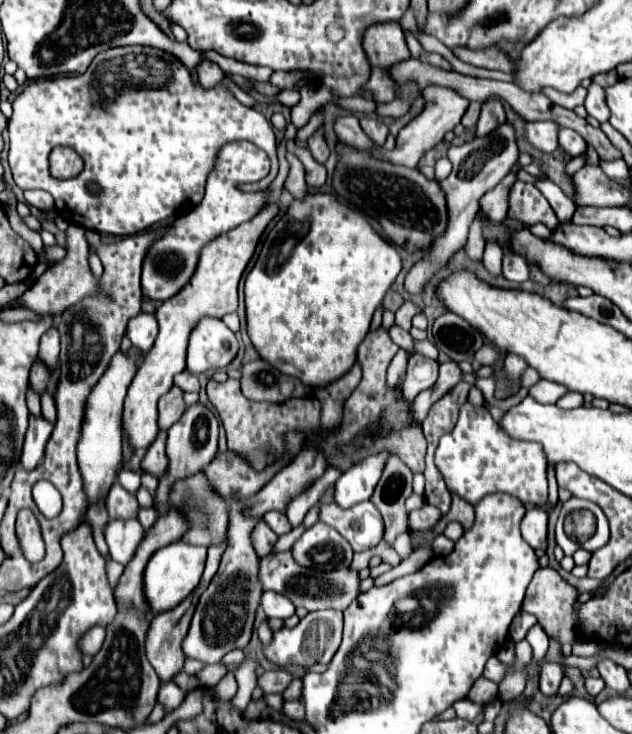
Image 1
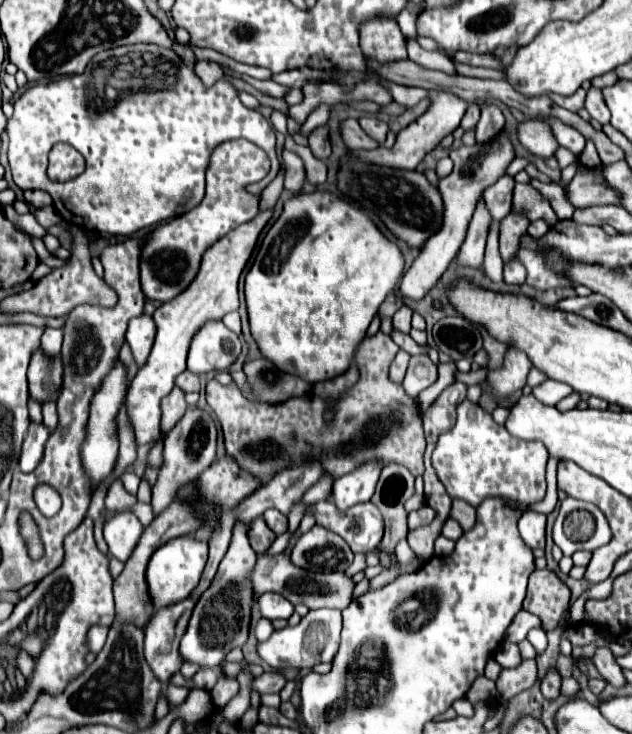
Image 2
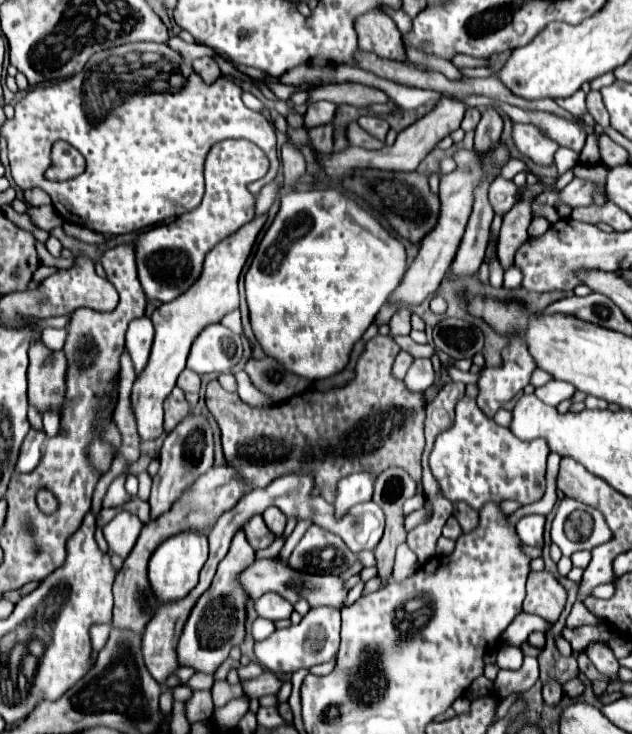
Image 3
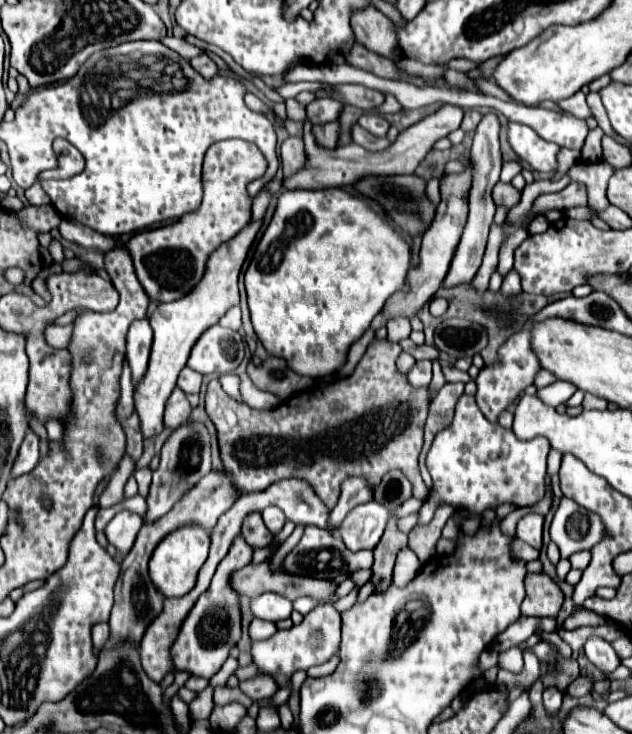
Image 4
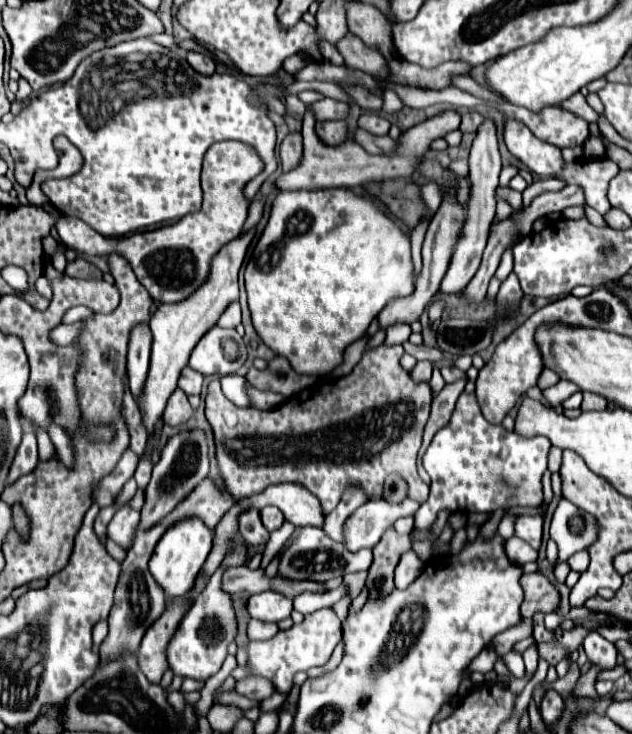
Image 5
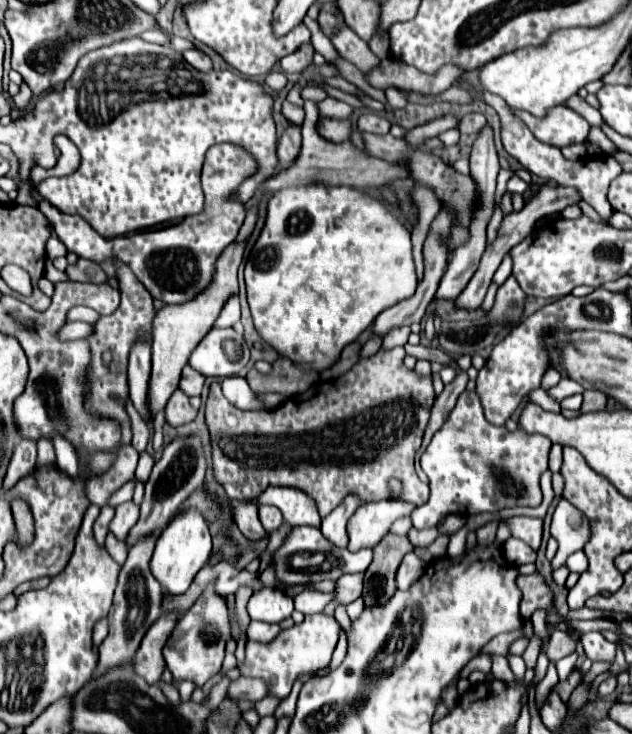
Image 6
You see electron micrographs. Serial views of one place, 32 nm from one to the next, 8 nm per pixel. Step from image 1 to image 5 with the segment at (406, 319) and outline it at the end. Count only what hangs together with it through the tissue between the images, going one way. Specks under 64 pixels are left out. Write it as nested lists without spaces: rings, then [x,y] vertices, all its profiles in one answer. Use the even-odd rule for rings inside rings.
[[[394,324],[392,328],[388,328],[384,344],[388,344],[388,346],[404,344],[408,340],[408,336],[410,336],[410,326],[406,326],[406,324]]]

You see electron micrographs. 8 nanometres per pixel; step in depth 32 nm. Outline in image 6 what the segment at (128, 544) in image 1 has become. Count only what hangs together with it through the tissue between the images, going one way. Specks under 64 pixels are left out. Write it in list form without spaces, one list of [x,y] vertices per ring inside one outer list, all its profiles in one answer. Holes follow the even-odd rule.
[[[128,500],[120,506],[116,506],[116,516],[110,522],[110,530],[114,532],[114,536],[118,540],[124,540],[124,536],[128,536],[128,528],[132,528],[132,524],[136,524],[138,520],[138,506]]]

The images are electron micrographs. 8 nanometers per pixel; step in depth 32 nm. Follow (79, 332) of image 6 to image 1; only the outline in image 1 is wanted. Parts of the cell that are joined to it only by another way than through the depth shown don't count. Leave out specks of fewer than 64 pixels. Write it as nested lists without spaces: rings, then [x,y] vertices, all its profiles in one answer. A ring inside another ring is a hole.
[[[50,328],[42,340],[40,340],[40,358],[48,364],[56,364],[58,362],[58,354],[60,354],[60,334],[56,328]]]

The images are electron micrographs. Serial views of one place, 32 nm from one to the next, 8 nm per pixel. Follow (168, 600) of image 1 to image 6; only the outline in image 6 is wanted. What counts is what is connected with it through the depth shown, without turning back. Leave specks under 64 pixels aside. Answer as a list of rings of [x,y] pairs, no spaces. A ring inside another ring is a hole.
[[[186,508],[172,520],[172,524],[168,524],[168,528],[164,528],[160,538],[156,540],[150,570],[164,590],[172,594],[184,594],[192,584],[196,572],[200,572],[200,568],[208,562],[210,552],[212,552],[212,538],[204,516],[196,508]]]

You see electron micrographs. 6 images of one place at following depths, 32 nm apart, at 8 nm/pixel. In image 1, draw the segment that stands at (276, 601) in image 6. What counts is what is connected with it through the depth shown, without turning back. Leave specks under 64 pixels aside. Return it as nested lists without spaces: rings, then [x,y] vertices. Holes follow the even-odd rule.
[[[264,592],[262,596],[262,610],[266,614],[266,618],[290,618],[294,614],[294,604],[276,592]]]

